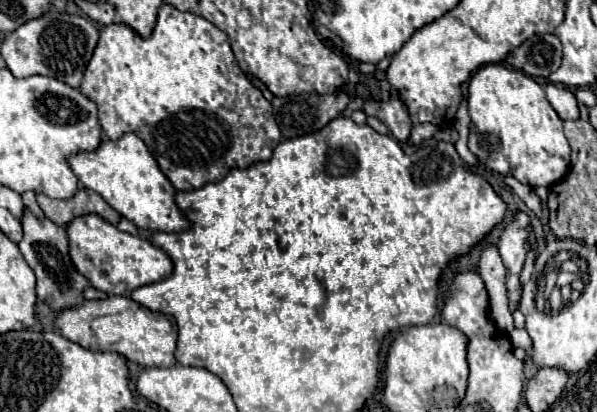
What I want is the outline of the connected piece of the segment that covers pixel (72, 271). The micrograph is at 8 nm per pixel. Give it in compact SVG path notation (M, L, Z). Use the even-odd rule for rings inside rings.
M25 210L25 216L21 220L23 224L23 240L17 244L25 262L31 266L37 278L37 298L41 302L47 302L53 312L61 312L67 308L75 308L83 302L83 292L89 284L89 280L73 266L69 258L69 240L65 226L57 226L49 222L47 218L37 220L29 210Z

